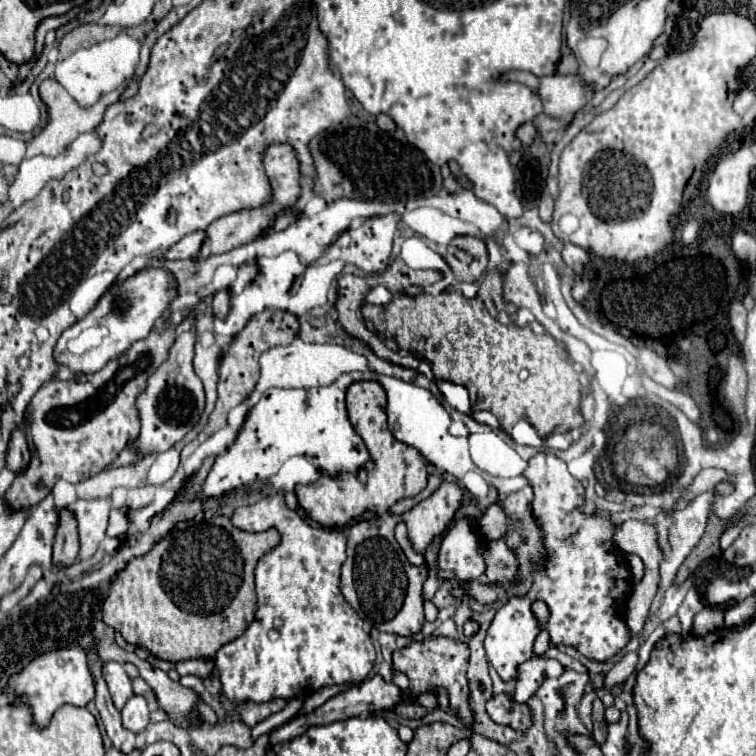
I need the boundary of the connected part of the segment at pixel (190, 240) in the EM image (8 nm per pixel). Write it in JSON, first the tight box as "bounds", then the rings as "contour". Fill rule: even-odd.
{"bounds":[166,231,206,259],"contour":[[[194,231],[190,235],[186,235],[182,241],[178,241],[178,245],[174,245],[166,259],[188,259],[188,257],[196,257],[202,249],[202,243],[206,239],[206,231]]]}

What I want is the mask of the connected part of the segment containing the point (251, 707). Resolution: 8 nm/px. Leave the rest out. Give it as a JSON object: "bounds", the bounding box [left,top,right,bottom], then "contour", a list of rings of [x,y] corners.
{"bounds":[236,699,286,727],"contour":[[[274,699],[270,703],[262,703],[262,705],[256,705],[256,703],[246,703],[246,705],[240,705],[236,707],[240,719],[248,725],[248,727],[254,727],[256,723],[264,721],[266,717],[270,717],[272,713],[278,713],[284,709],[286,701],[284,699]]]}

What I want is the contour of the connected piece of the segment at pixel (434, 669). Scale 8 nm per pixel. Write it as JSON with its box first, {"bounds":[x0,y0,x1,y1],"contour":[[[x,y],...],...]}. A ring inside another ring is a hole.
{"bounds":[394,637,472,733],"contour":[[[436,637],[436,639],[424,639],[424,641],[412,641],[404,649],[398,649],[394,653],[394,669],[402,671],[410,679],[410,695],[424,693],[424,691],[436,691],[440,685],[448,689],[452,707],[460,713],[462,721],[466,723],[466,731],[470,733],[472,725],[472,711],[468,707],[468,679],[466,679],[466,667],[468,667],[468,647],[464,643]]]}

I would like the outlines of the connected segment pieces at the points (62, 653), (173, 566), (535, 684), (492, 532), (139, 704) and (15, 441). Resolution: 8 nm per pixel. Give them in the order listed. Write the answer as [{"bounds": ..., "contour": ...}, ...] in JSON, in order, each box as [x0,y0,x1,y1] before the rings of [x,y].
[{"bounds":[8,647,94,727],"contour":[[[70,647],[70,649],[56,649],[54,653],[46,653],[30,661],[30,665],[26,665],[26,669],[22,669],[18,677],[14,677],[14,685],[10,685],[8,691],[20,693],[22,697],[18,697],[18,703],[20,701],[30,703],[36,725],[46,727],[52,715],[62,705],[86,707],[94,699],[94,679],[88,669],[86,653],[82,653],[82,649],[78,647]]]},{"bounds":[104,517,280,663],"contour":[[[222,517],[222,527],[184,521],[182,525],[176,525],[168,537],[154,545],[154,549],[146,557],[130,561],[130,565],[116,575],[110,585],[110,597],[104,601],[104,621],[118,633],[122,633],[128,643],[148,649],[158,659],[166,659],[172,663],[196,657],[212,659],[222,645],[238,639],[254,621],[254,569],[258,559],[272,551],[278,543],[280,535],[276,529],[246,533],[242,529],[236,529],[228,517]]]},{"bounds":[512,657,564,703],"contour":[[[532,657],[530,661],[522,663],[518,669],[516,691],[514,691],[512,699],[516,703],[526,703],[546,679],[556,679],[562,673],[564,673],[564,667],[556,659]]]},{"bounds":[478,503,508,541],"contour":[[[500,503],[490,505],[488,511],[482,515],[482,519],[478,521],[478,527],[480,527],[482,537],[486,537],[488,541],[504,539],[508,531],[508,517],[506,517],[504,507]]]},{"bounds":[122,695,150,733],"contour":[[[134,695],[126,707],[122,709],[122,723],[128,731],[132,733],[142,733],[146,729],[146,725],[150,723],[150,711],[148,711],[148,703],[144,697]]]},{"bounds":[8,429,30,475],"contour":[[[16,429],[10,439],[10,453],[8,453],[8,469],[18,475],[30,465],[30,449],[26,445],[26,437],[22,429]]]}]

